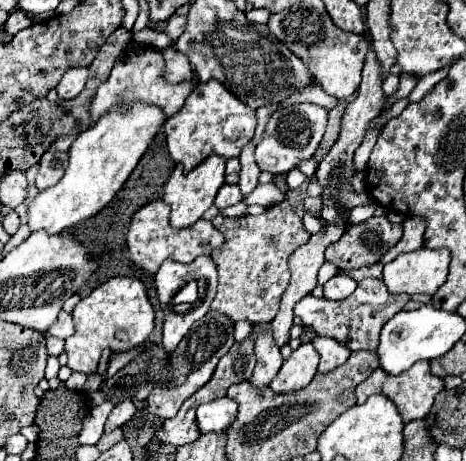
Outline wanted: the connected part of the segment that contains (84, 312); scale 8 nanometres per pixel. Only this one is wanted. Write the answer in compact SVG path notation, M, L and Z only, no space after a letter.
M122 276L110 278L108 282L98 286L92 294L82 298L76 304L72 316L76 324L76 334L66 340L68 368L72 372L82 372L82 374L96 372L104 348L126 352L146 342L150 332L154 330L154 308L148 300L144 284L136 278L122 278Z

